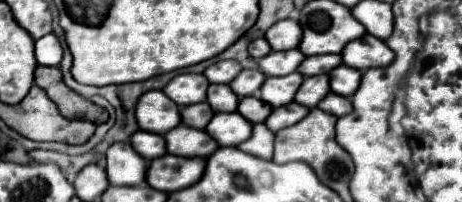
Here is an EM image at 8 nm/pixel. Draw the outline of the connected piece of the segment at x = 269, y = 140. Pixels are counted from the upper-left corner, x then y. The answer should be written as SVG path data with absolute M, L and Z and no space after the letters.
M259 123L259 125L253 125L253 135L247 141L243 141L239 145L239 149L243 149L245 153L251 153L255 157L261 157L261 159L271 159L273 157L273 139L275 139L275 133L271 133L265 123Z

